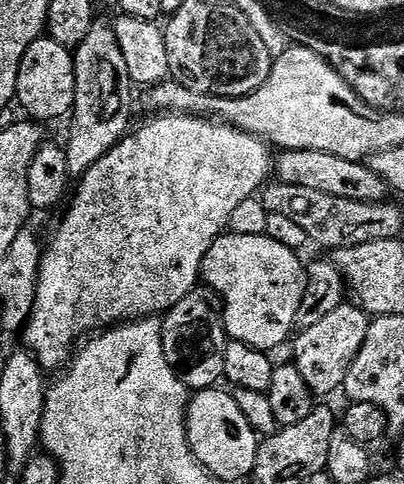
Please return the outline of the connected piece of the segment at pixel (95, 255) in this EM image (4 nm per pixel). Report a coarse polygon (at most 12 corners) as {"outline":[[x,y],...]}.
{"outline":[[159,114],[82,176],[21,336],[162,317],[272,175],[258,136]]}

